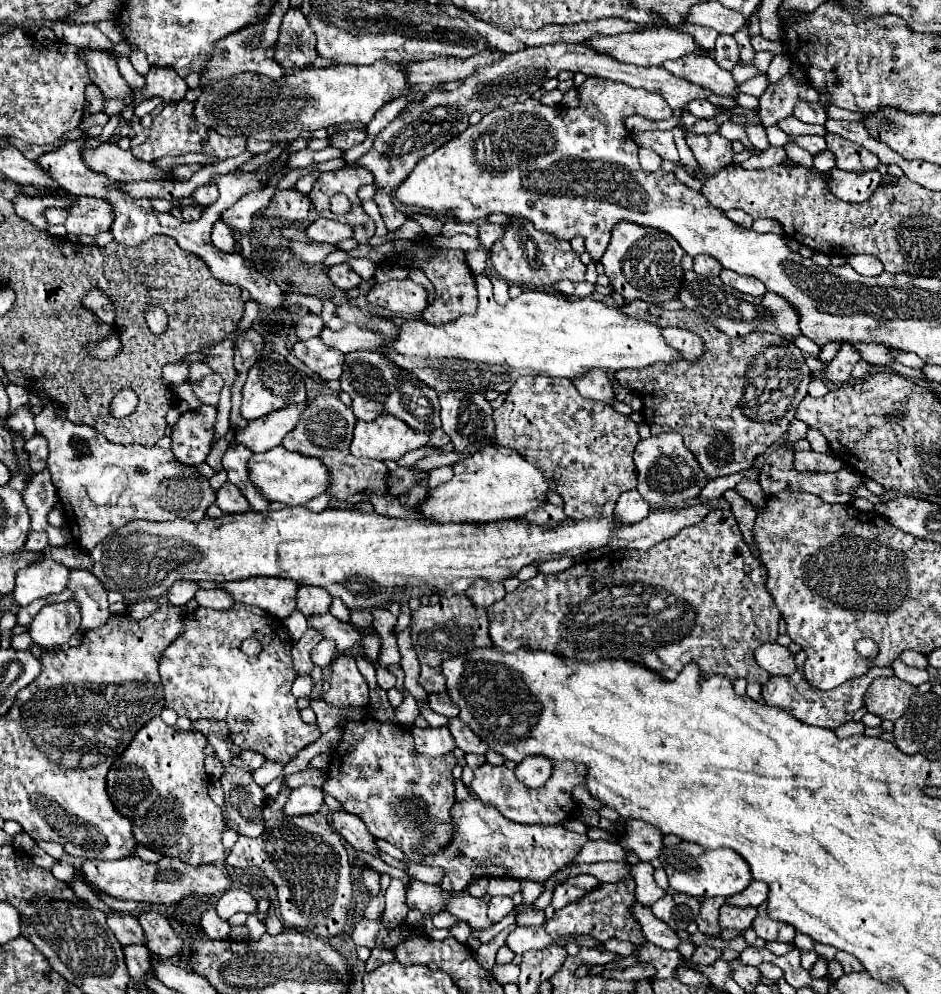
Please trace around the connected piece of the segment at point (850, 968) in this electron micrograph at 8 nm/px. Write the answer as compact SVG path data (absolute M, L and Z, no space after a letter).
M837 952L835 958L843 964L843 968L845 968L847 974L849 974L849 972L863 972L863 970L865 970L863 964L861 964L855 956L851 956L851 954L847 954L847 952Z

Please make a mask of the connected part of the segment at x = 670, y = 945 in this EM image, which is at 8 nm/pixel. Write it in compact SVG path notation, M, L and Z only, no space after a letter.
M635 904L635 906L633 906L633 912L635 912L637 922L639 922L641 928L643 928L645 938L647 938L651 944L655 944L655 946L659 946L659 948L663 948L663 950L677 950L677 946L681 944L679 936L677 936L675 930L671 930L665 922L657 920L657 918L651 914L651 908L645 908L645 906L641 906L641 904Z

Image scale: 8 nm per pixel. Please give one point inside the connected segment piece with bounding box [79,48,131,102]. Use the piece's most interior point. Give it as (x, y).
(103, 70)

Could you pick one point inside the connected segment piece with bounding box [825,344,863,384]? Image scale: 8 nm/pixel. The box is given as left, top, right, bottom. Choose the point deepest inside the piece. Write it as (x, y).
(839, 370)

